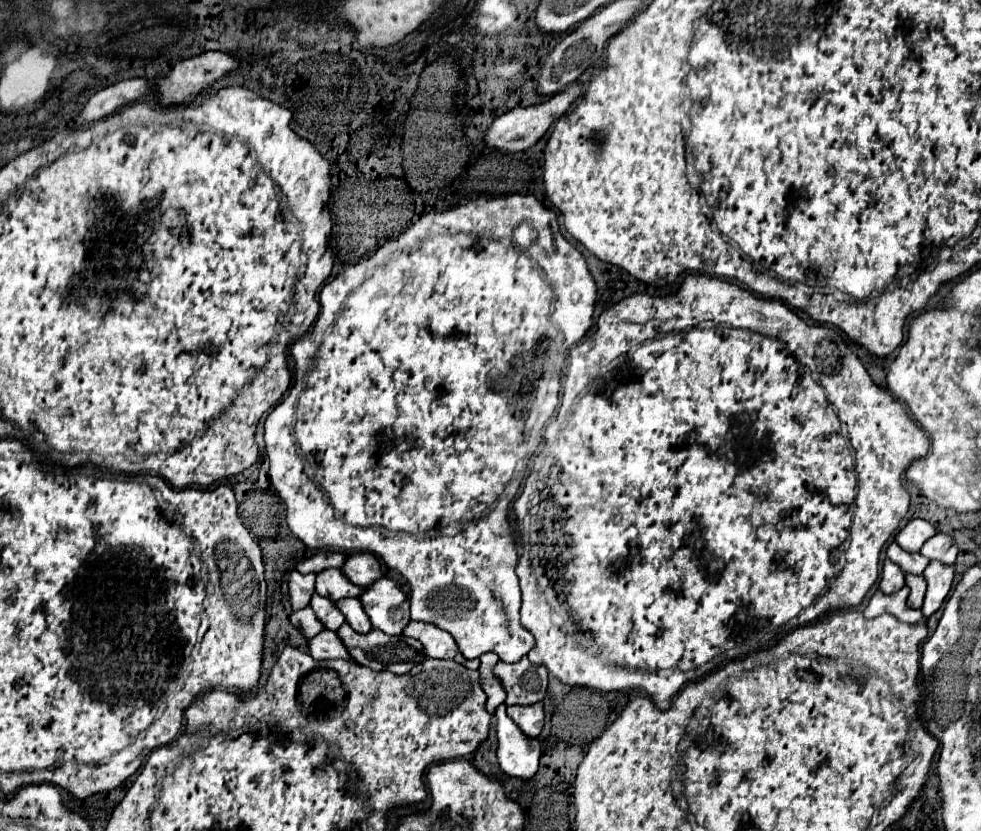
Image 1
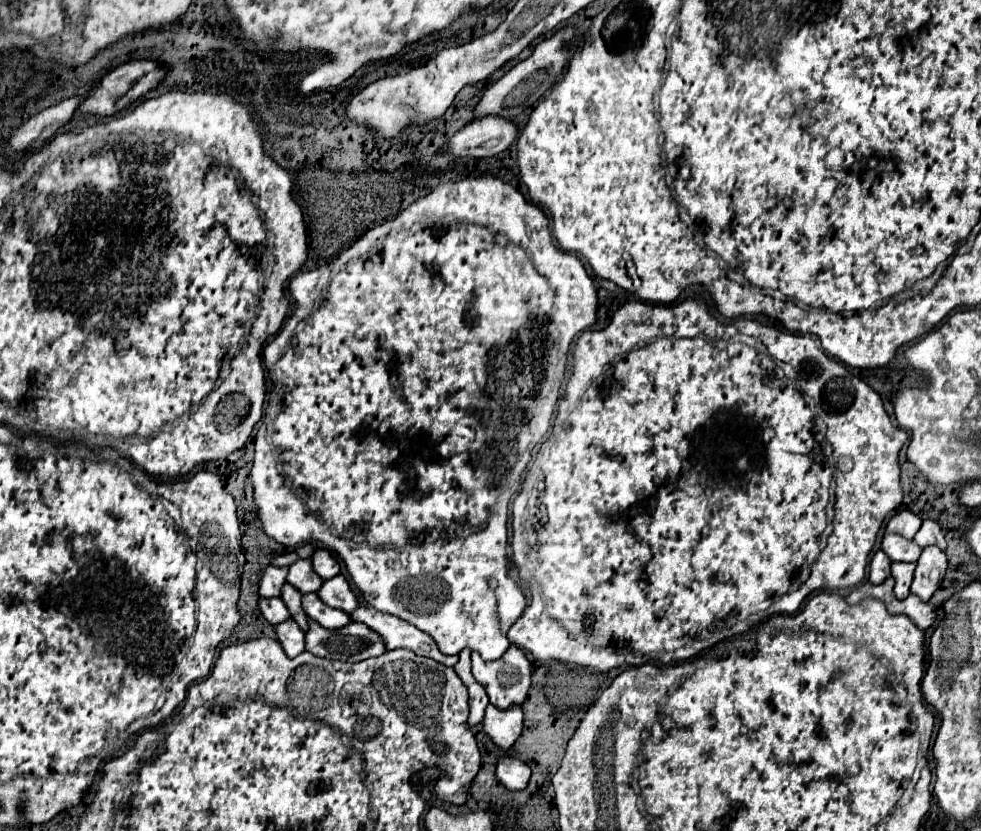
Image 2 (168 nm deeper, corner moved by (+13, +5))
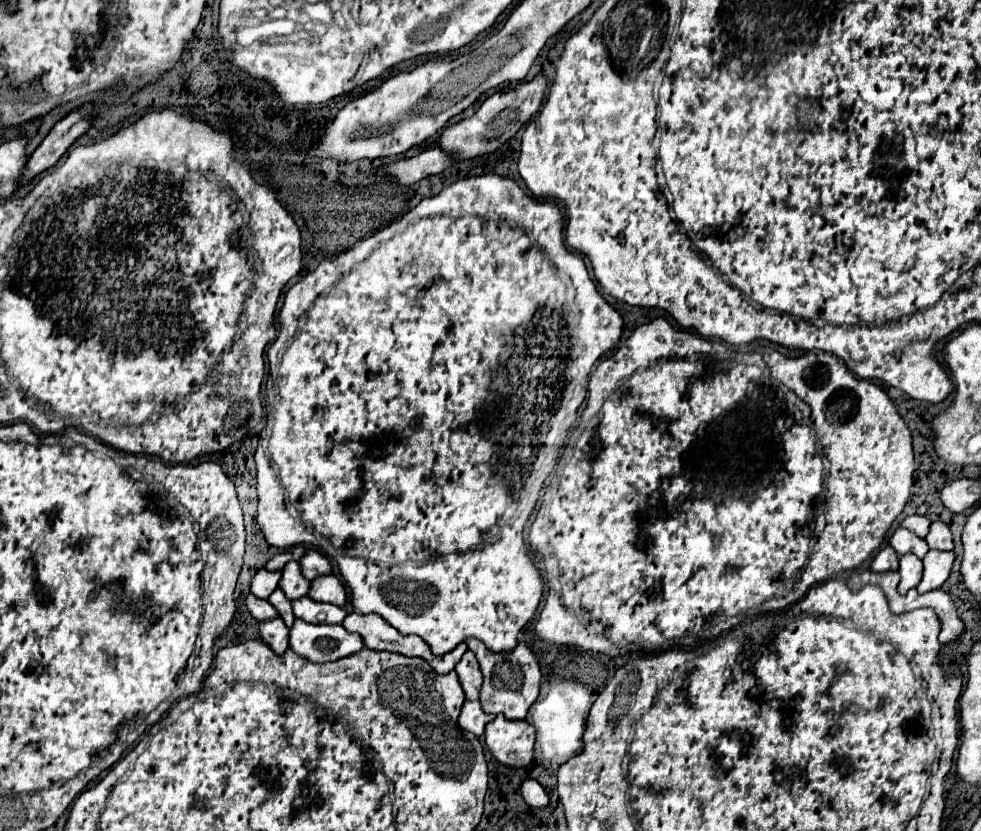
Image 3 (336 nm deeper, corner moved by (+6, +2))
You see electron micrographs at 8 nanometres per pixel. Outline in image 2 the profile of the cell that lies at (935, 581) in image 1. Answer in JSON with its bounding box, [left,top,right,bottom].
[912,546,948,602]

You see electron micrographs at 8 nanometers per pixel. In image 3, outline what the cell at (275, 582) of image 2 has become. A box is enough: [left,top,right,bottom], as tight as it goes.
[251,569,281,599]

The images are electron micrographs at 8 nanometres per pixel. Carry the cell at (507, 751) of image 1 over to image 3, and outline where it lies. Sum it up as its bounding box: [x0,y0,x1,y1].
[521,779,549,807]

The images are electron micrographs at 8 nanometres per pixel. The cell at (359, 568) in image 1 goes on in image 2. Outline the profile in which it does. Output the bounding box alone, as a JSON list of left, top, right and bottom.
[310,548,340,580]

